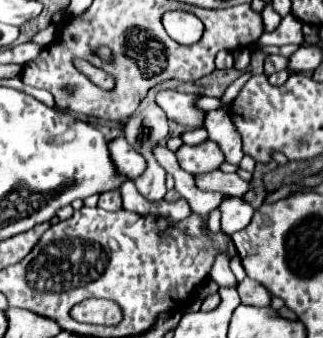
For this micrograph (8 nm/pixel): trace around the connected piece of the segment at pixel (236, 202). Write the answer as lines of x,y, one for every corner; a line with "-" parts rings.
227,197
221,203
221,229
227,235
233,235
235,231
241,231
243,227
247,227
251,217
253,217
253,207
239,197
233,197
233,199

